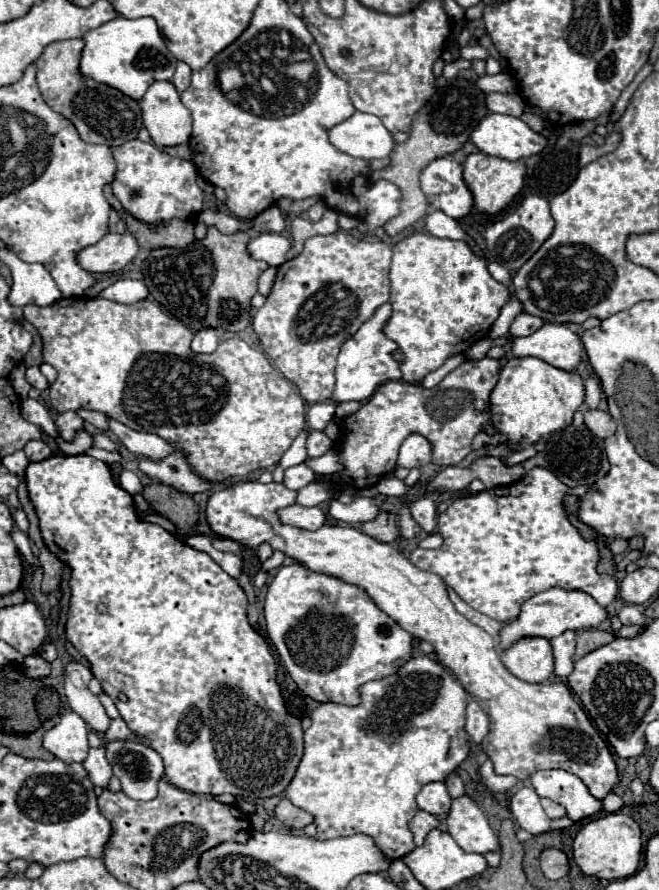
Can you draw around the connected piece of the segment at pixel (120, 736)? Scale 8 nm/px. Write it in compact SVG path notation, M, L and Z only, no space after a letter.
M123 718L111 720L111 726L105 734L105 742L115 742L115 740L127 740L131 734L131 730L127 728L127 724L123 722Z

